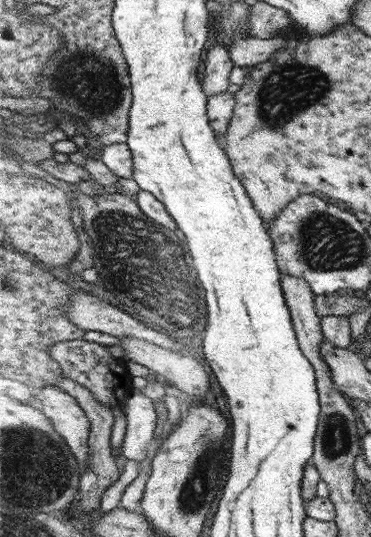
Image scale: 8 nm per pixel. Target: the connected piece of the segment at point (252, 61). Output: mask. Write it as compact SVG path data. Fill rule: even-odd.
M251 36L247 39L236 40L230 48L230 53L235 66L249 68L267 62L273 53L285 47L285 43L287 43L285 37L260 39Z

